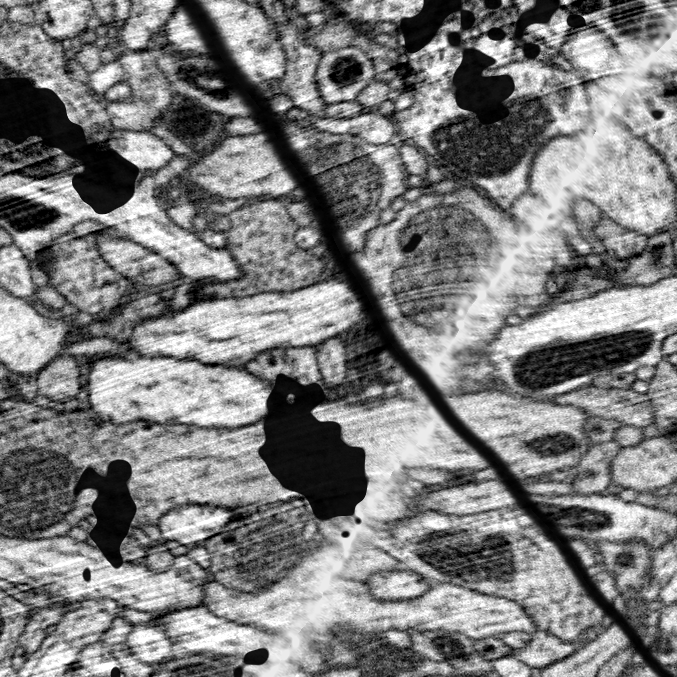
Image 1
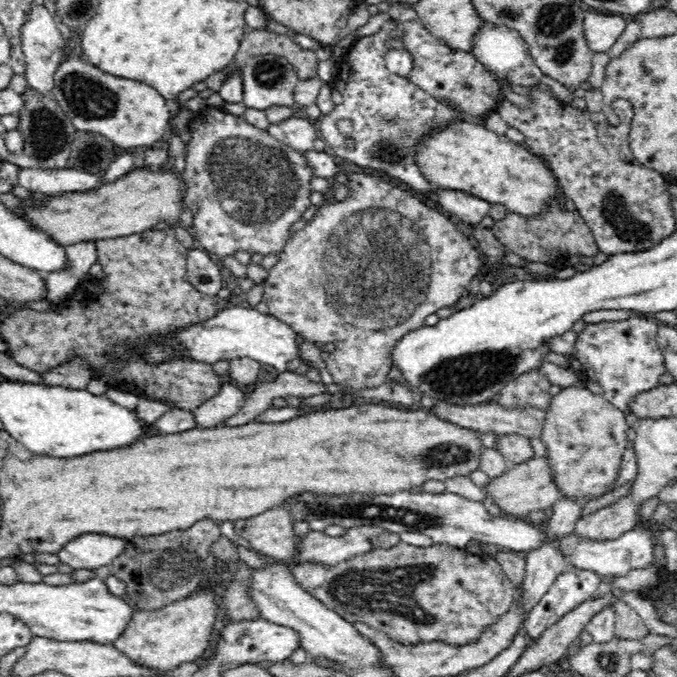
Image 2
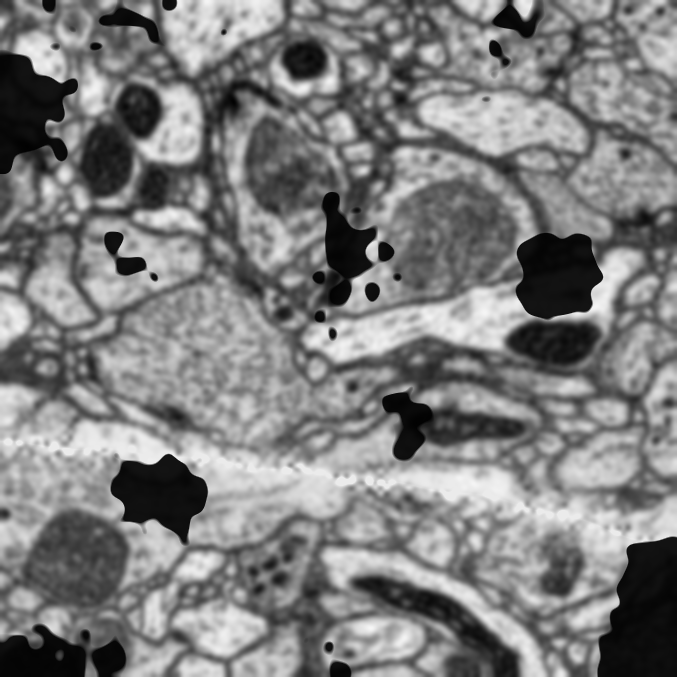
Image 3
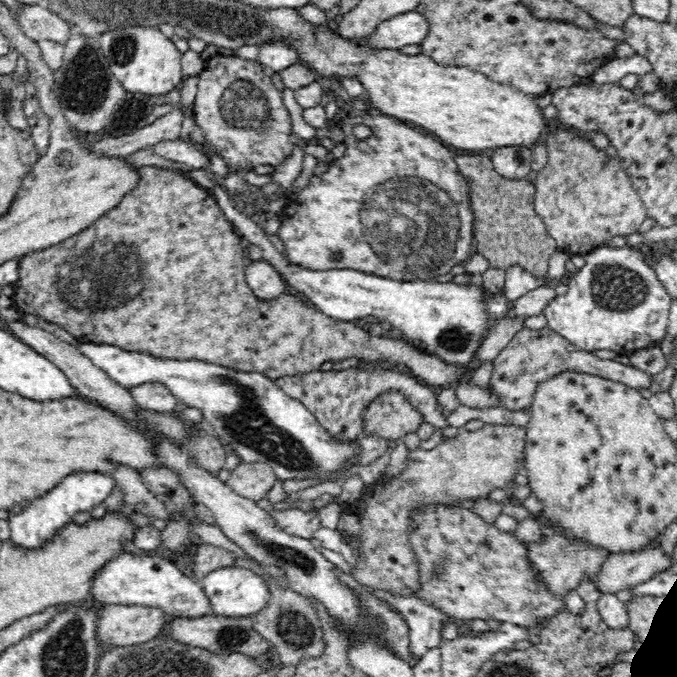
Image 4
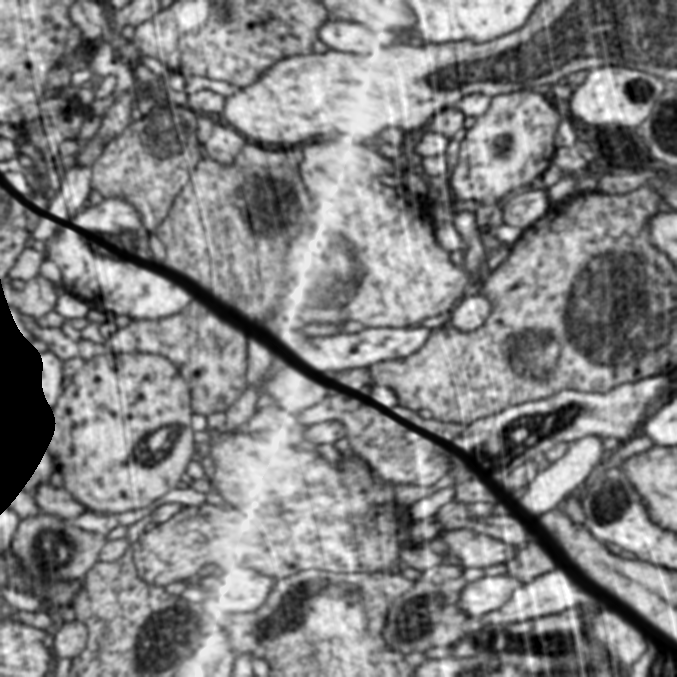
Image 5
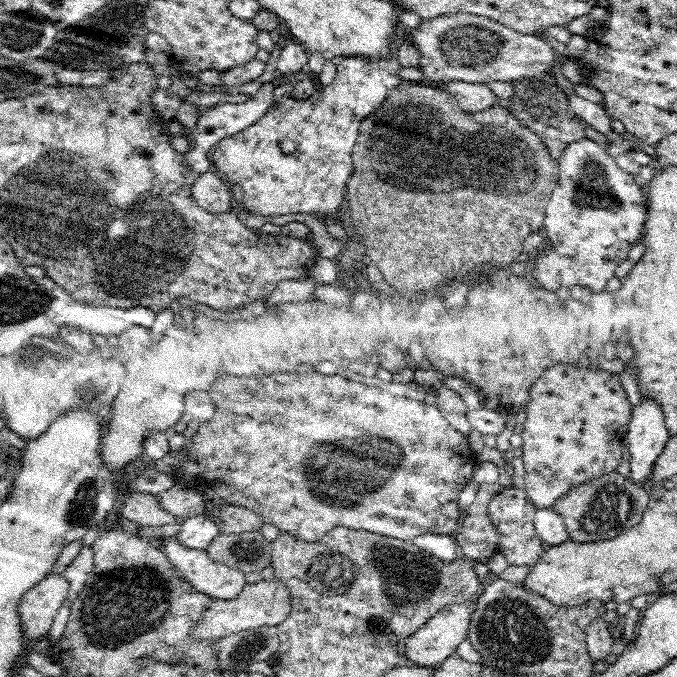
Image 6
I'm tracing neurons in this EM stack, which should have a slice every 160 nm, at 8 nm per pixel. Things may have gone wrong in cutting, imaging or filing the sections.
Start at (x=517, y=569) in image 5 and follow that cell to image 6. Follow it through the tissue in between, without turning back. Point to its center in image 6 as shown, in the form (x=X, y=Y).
(x=143, y=507)

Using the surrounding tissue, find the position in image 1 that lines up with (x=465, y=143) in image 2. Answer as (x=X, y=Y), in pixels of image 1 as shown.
(x=546, y=140)

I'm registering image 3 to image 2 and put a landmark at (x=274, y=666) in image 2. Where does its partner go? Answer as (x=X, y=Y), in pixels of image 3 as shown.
(x=429, y=661)

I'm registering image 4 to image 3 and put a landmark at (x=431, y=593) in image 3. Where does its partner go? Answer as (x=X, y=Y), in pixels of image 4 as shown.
(x=297, y=562)

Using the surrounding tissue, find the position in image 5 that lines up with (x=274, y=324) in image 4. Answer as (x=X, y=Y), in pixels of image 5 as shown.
(x=462, y=376)

